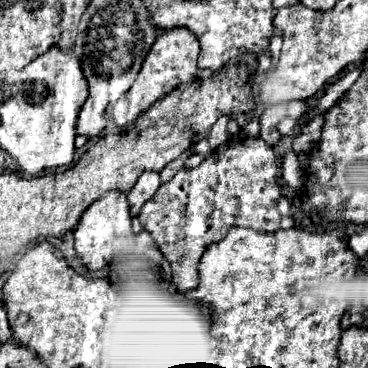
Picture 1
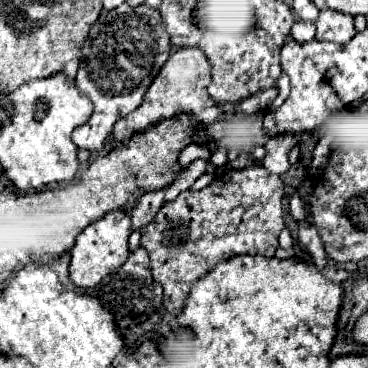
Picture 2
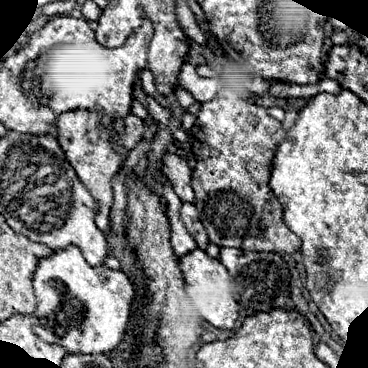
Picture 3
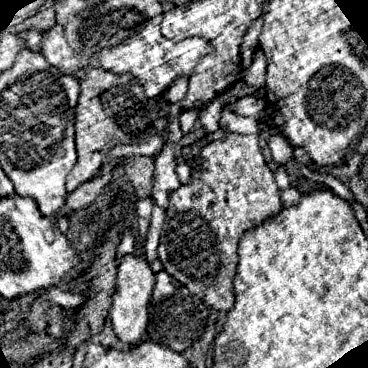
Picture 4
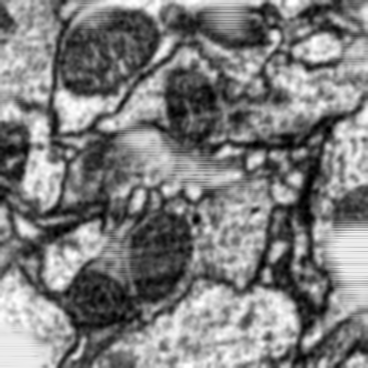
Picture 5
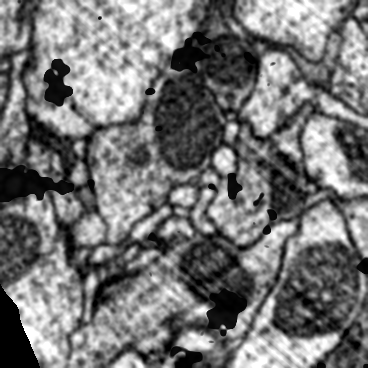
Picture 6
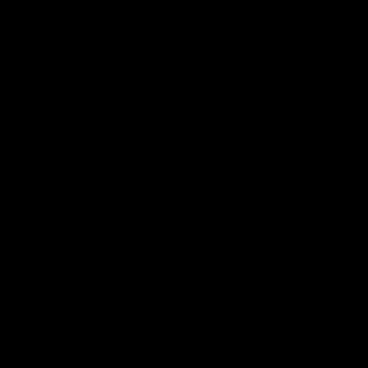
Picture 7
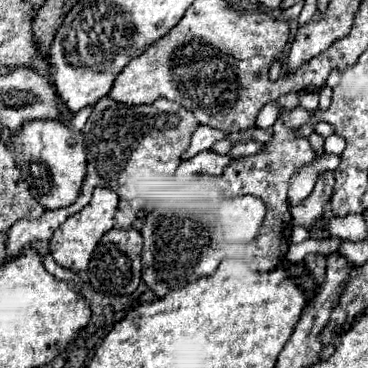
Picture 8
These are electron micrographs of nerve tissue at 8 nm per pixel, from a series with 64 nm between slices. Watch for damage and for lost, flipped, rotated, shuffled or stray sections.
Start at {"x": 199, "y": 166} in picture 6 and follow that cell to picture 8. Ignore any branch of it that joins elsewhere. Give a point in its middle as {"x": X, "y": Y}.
{"x": 182, "y": 239}

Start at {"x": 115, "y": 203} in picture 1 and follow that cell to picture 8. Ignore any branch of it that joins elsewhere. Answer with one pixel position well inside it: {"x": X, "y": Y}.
{"x": 73, "y": 244}

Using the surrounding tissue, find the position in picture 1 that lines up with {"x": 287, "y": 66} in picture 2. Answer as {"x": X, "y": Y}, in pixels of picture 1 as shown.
{"x": 278, "y": 36}

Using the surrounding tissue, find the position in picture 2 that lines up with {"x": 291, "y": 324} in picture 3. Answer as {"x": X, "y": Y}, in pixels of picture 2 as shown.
{"x": 98, "y": 338}

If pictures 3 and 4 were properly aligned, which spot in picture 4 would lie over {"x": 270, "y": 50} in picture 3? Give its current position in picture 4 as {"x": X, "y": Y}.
{"x": 307, "y": 123}

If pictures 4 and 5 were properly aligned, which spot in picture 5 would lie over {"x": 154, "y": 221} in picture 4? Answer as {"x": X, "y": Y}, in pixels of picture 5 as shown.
{"x": 144, "y": 208}

